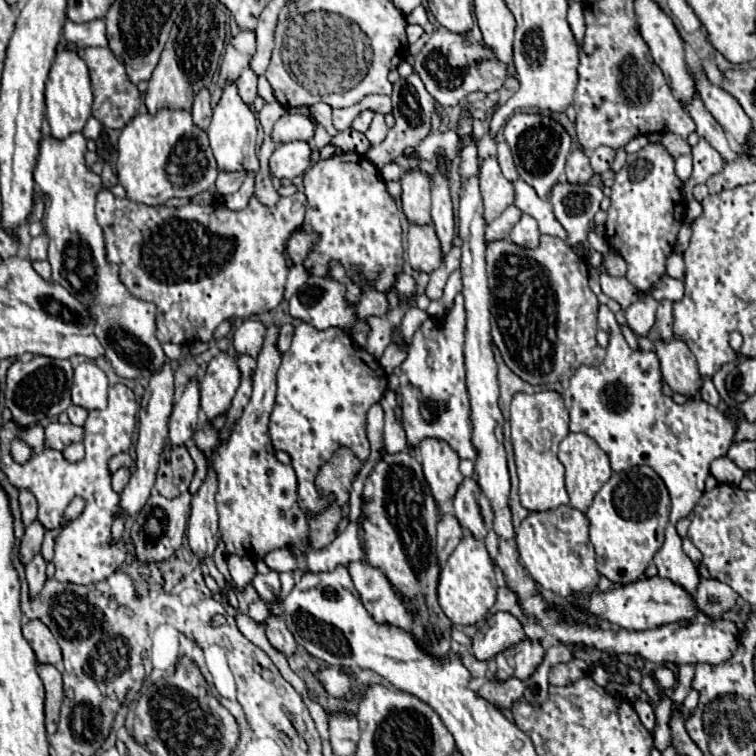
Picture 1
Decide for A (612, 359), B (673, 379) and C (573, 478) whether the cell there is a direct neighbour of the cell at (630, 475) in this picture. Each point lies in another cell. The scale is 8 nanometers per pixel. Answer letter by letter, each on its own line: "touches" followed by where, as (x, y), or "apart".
A: touches (667, 492)
B: apart
C: touches (598, 490)

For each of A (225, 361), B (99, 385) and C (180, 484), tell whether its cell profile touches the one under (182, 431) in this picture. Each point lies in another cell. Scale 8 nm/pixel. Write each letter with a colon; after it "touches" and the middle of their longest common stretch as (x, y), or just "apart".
A: touches (199, 394)
B: apart
C: touches (176, 445)

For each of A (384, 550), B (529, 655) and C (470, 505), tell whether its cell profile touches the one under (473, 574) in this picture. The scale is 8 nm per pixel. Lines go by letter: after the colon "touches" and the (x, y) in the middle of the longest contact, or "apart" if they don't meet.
A: touches (439, 603)
B: apart
C: touches (474, 536)

